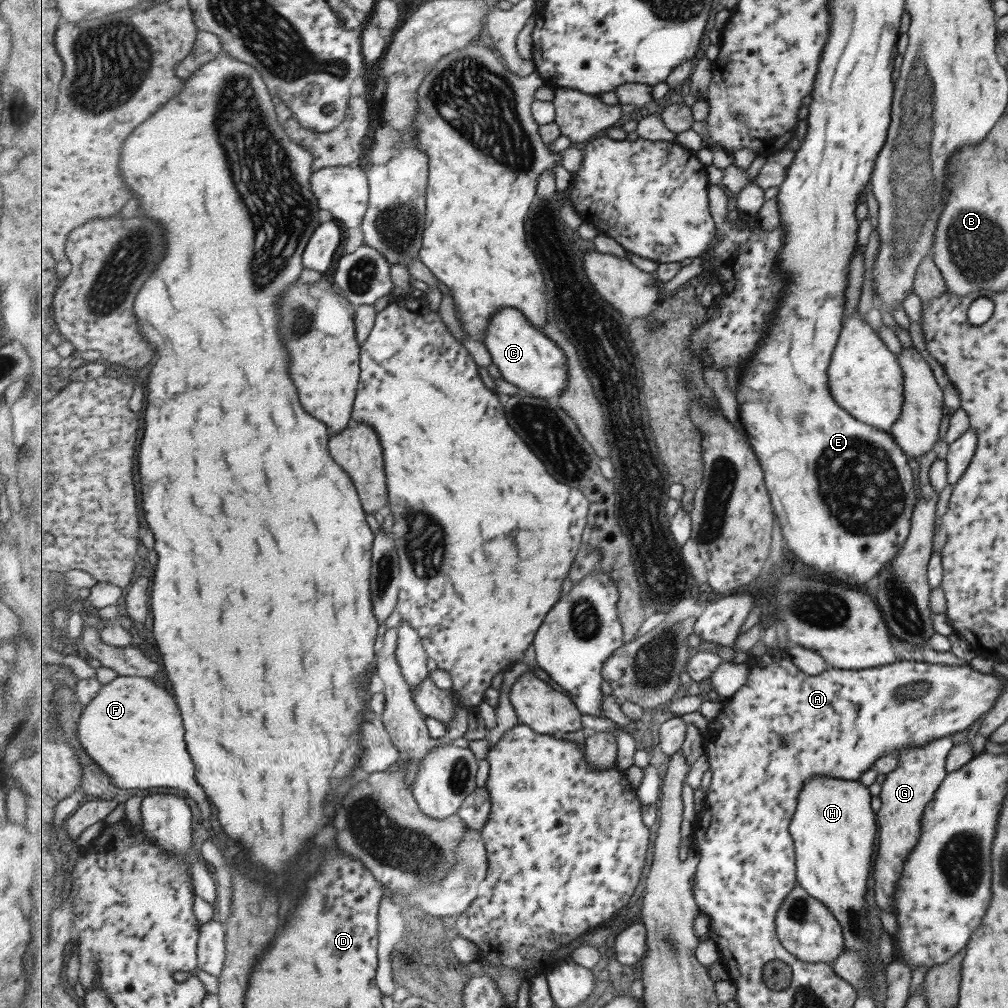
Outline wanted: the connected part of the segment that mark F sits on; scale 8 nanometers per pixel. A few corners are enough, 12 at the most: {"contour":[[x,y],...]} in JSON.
{"contour":[[117,676],[83,712],[87,753],[117,787],[205,800],[181,710]]}

